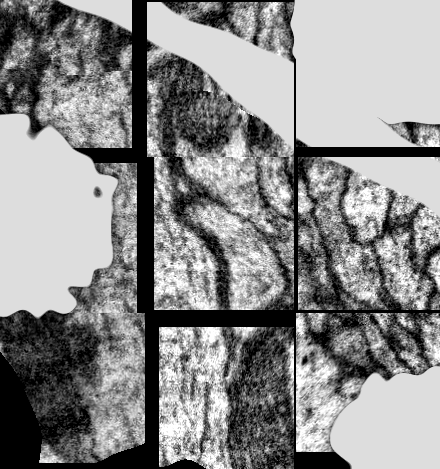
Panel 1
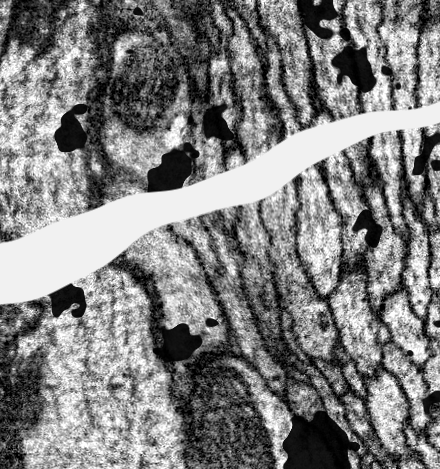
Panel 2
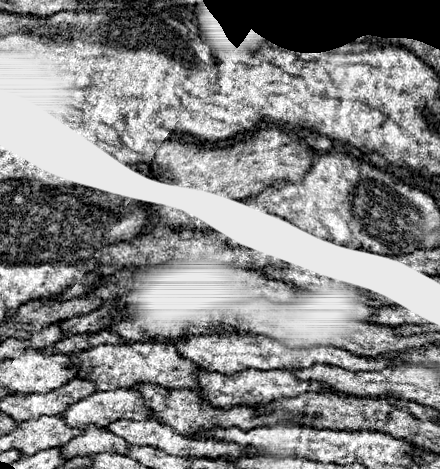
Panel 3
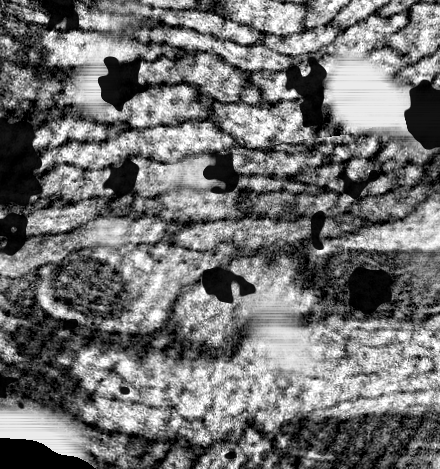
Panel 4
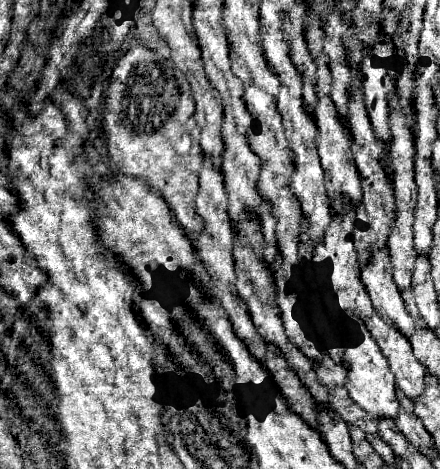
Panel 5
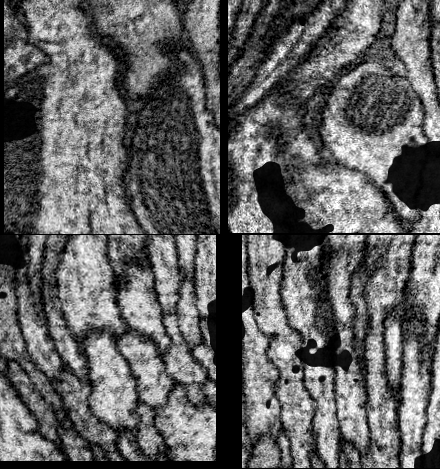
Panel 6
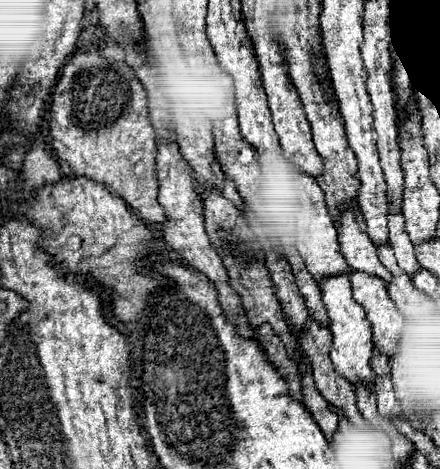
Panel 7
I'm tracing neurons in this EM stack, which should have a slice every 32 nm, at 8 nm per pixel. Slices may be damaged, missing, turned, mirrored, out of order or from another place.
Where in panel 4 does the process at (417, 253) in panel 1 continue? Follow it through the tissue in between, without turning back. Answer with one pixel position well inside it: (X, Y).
(214, 76)

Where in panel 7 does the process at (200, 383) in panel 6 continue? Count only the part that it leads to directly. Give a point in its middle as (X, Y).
(409, 301)

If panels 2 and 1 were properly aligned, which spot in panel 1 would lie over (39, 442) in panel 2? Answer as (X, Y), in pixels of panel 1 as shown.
(105, 410)

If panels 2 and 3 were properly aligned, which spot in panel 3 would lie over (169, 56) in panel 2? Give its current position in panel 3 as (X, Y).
(406, 244)

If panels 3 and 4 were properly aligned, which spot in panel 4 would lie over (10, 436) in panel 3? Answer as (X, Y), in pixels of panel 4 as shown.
(397, 28)

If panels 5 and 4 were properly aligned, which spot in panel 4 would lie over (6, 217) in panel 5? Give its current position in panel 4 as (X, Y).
(196, 451)

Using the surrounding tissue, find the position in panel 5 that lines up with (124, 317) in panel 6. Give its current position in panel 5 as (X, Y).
(367, 293)

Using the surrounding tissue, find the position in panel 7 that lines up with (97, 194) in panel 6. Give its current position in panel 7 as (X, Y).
(121, 451)

